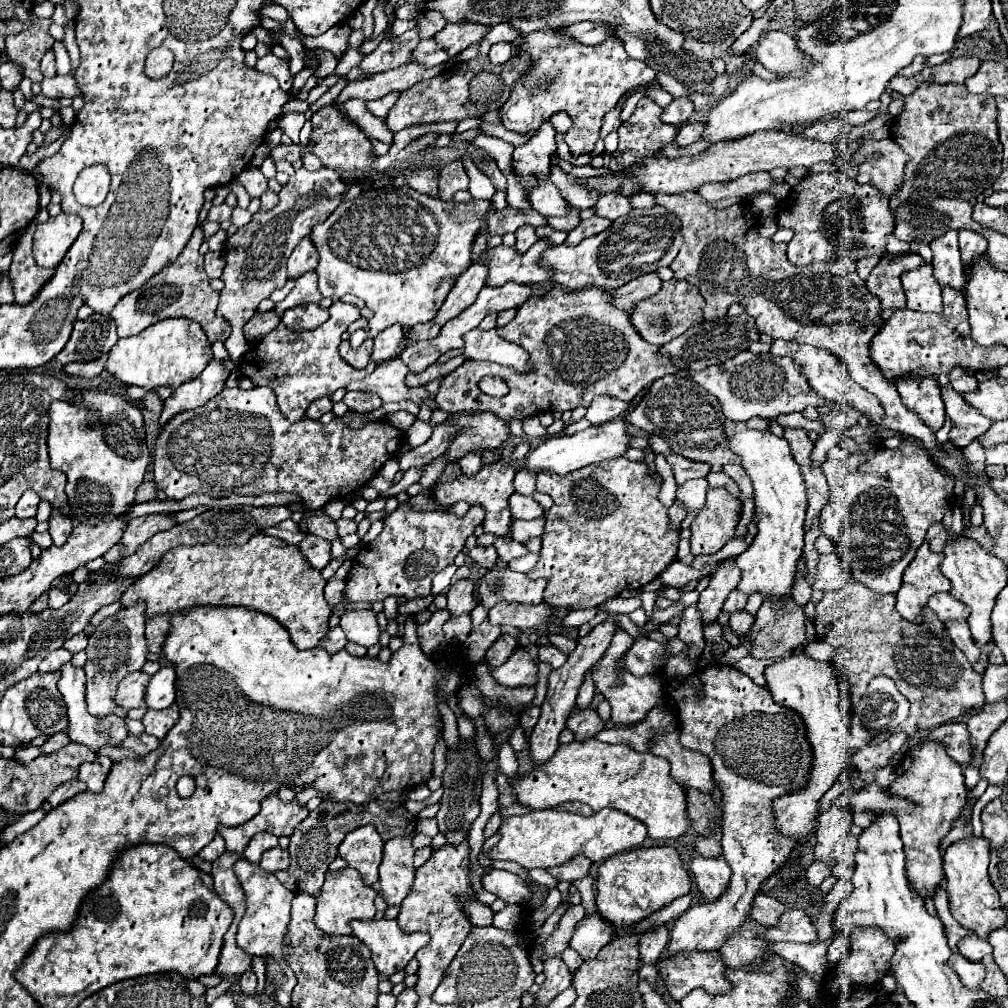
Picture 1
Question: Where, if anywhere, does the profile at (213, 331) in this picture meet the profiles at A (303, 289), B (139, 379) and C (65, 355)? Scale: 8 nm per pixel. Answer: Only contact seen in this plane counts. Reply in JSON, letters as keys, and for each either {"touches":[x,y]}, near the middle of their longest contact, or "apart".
{"A":"apart","B":{"touches":[170,318]},"C":{"touches":[115,324]}}

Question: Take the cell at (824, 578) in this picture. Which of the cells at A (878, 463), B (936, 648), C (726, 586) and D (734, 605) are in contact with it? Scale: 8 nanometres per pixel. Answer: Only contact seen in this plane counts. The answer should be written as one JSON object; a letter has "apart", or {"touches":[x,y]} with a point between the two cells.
{"A":{"touches":[843,565]},"B":{"touches":[838,588]},"C":"apart","D":"apart"}

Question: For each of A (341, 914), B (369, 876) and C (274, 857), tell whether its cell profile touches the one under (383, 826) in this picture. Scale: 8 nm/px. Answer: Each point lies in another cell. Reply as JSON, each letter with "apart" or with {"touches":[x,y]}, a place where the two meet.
{"A":{"touches":[323,883]},"B":{"touches":[356,828]},"C":{"touches":[289,863]}}

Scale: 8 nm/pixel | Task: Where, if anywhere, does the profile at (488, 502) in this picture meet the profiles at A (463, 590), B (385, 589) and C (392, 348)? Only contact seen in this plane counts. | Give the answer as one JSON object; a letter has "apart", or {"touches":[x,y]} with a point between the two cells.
{"A":"apart","B":{"touches":[483,510]},"C":"apart"}

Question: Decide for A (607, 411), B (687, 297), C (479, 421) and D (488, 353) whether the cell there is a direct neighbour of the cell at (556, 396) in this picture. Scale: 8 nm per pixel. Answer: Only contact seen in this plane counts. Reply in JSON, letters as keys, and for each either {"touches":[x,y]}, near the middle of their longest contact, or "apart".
{"A":{"touches":[607,396]},"B":{"touches":[631,321]},"C":{"touches":[484,411]},"D":{"touches":[504,365]}}

